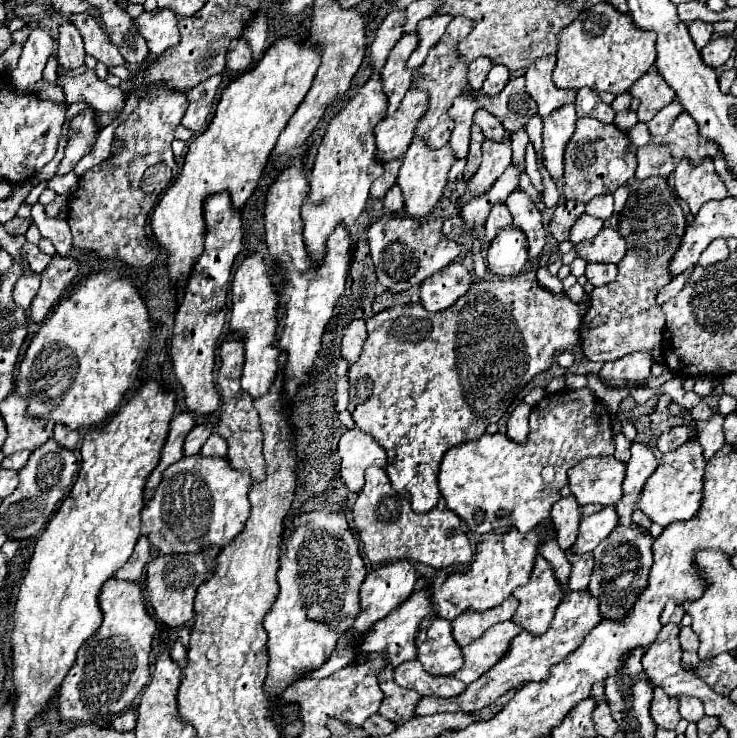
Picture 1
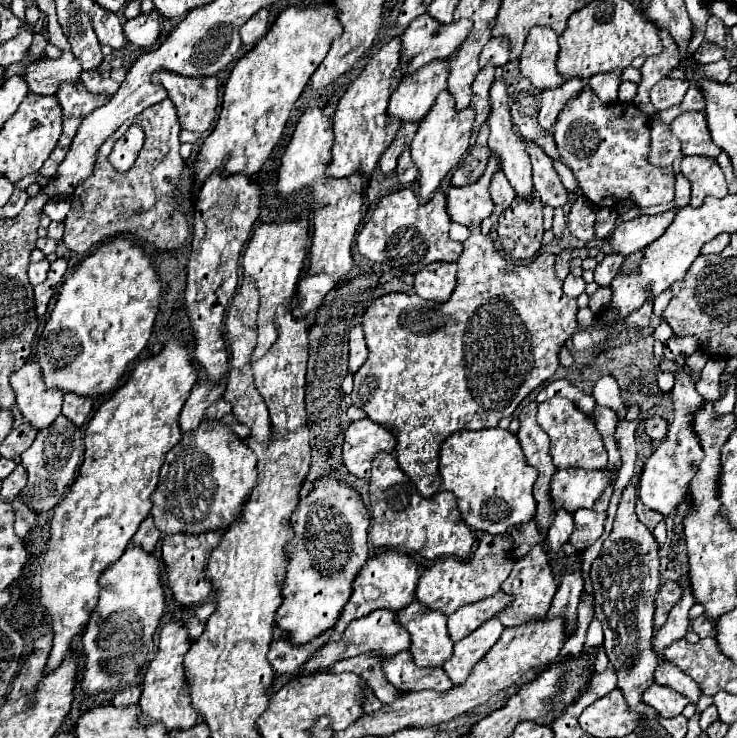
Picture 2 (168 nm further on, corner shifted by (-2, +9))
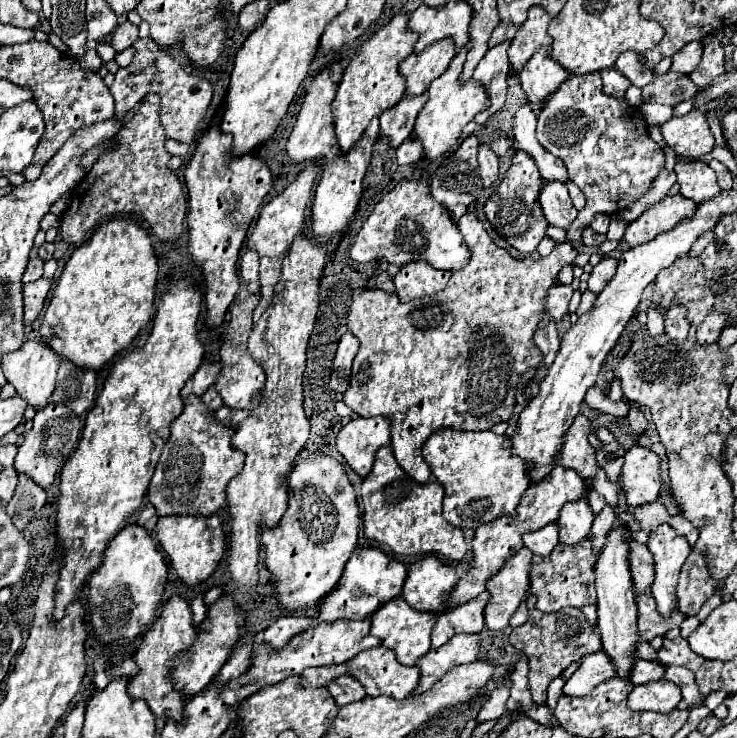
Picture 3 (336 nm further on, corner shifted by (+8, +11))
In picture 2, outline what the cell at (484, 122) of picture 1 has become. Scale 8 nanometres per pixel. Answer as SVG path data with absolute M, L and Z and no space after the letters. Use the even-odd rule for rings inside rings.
M524 140L524 146L526 146L526 152L530 156L530 164L532 164L532 176L534 176L534 190L538 192L540 200L552 208L556 206L564 206L566 200L568 200L568 192L566 188L562 186L558 174L554 172L552 168L552 162L550 162L550 156L540 150L538 144L534 142L528 142Z

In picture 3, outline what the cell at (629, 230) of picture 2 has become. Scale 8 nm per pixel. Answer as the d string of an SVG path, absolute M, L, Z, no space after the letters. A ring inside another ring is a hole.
M682 194L666 196L654 206L650 206L640 218L636 218L624 238L630 246L640 246L648 240L654 240L658 234L672 230L676 224L680 224L686 218L694 218L698 210L698 204L694 200L684 198Z

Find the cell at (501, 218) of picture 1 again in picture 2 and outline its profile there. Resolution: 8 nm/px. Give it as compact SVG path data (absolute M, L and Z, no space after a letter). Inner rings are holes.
M498 170L498 174L494 174L494 178L492 178L490 196L492 196L494 204L500 206L502 210L506 210L510 206L510 202L516 198L514 188L510 186L510 182L506 182L506 176L502 174L502 170Z

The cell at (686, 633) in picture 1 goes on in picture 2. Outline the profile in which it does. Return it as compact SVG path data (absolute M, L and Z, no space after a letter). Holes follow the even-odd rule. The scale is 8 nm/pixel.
M702 616L694 618L692 630L694 630L700 638L704 638L704 636L714 636L714 628L712 628L712 626L706 622L706 618L702 618Z

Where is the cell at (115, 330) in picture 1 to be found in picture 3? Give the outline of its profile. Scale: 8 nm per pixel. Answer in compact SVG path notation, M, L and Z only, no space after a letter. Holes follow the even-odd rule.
M110 218L102 222L94 234L78 246L60 274L52 300L40 326L40 338L52 346L58 356L70 358L80 368L102 368L118 352L126 350L134 336L150 322L154 314L154 294L158 278L158 258L148 232L130 218Z

